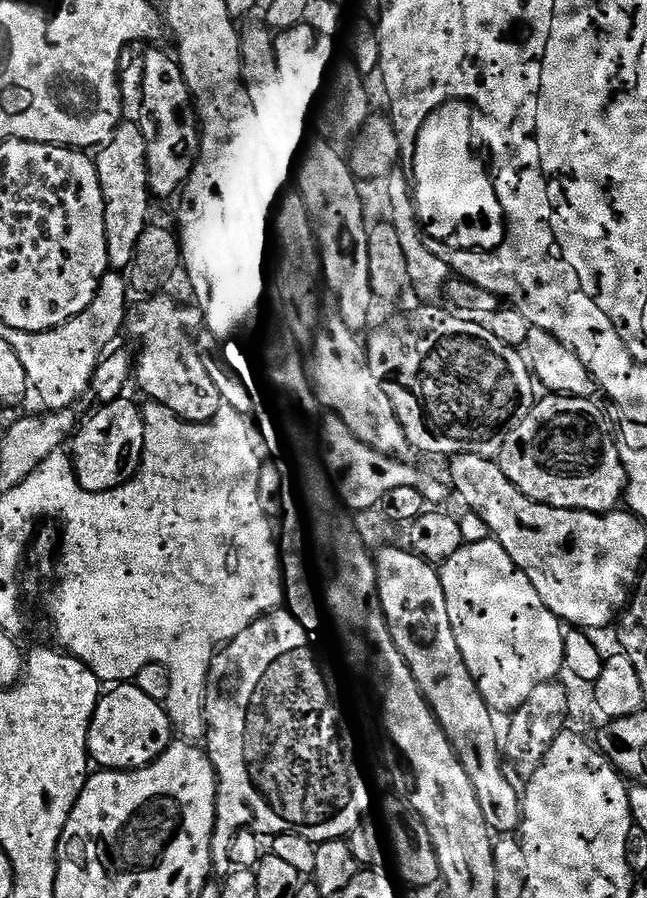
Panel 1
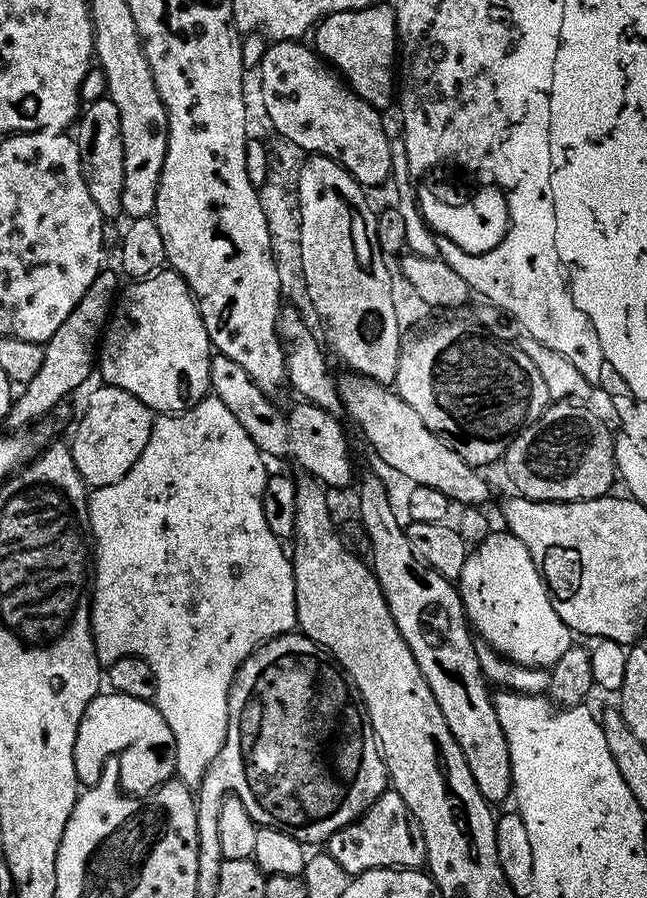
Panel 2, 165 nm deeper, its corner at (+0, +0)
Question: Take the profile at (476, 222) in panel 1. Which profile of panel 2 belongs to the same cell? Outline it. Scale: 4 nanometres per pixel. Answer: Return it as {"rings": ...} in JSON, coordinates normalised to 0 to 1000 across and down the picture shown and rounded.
{"rings":[[[714,192],[702,196],[677,216],[668,212],[668,205],[683,205],[689,196],[648,200],[643,213],[643,222],[648,224],[649,239],[657,249],[668,255],[675,264],[692,263],[692,267],[703,280],[722,285],[742,285],[751,281],[767,281],[779,276],[788,267],[788,243],[782,234],[782,220],[773,212],[773,207],[760,198],[748,198],[748,203],[736,207],[723,207],[720,198],[714,198]]]}

